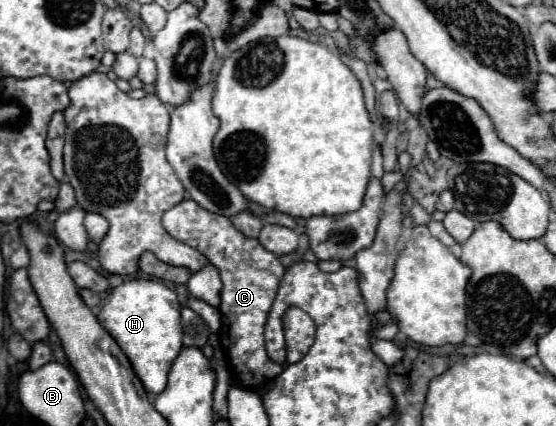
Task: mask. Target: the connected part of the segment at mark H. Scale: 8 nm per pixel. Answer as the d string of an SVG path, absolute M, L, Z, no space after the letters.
M129 280L109 292L109 300L97 314L101 326L115 338L119 348L129 358L135 374L145 390L159 394L167 386L167 374L183 348L181 336L181 304L175 290L159 280Z

